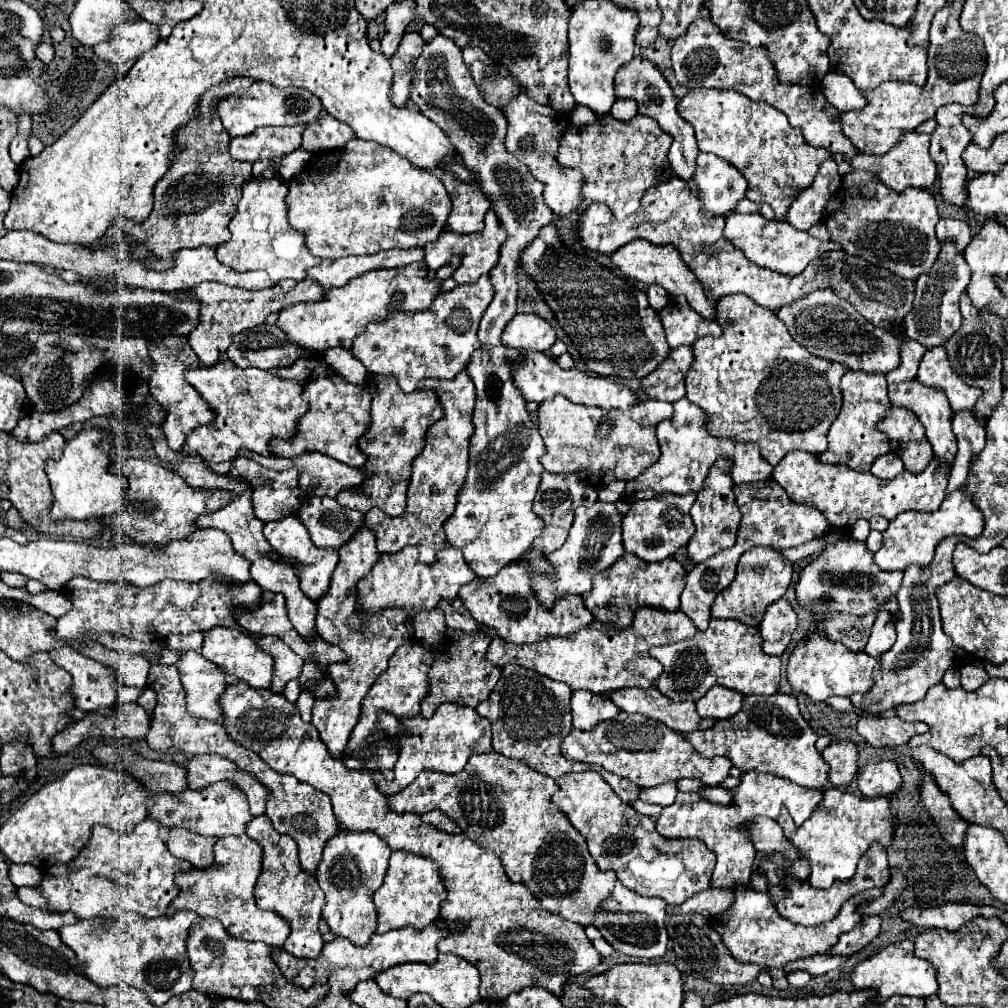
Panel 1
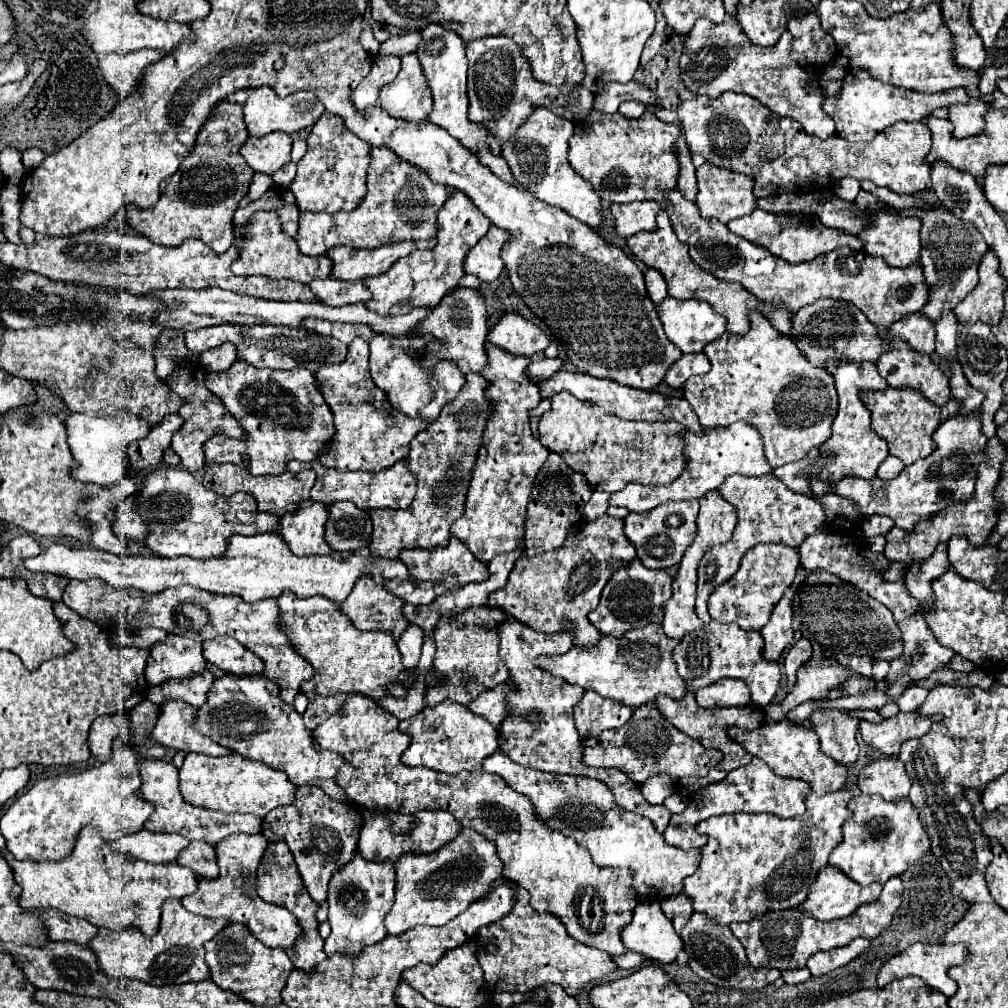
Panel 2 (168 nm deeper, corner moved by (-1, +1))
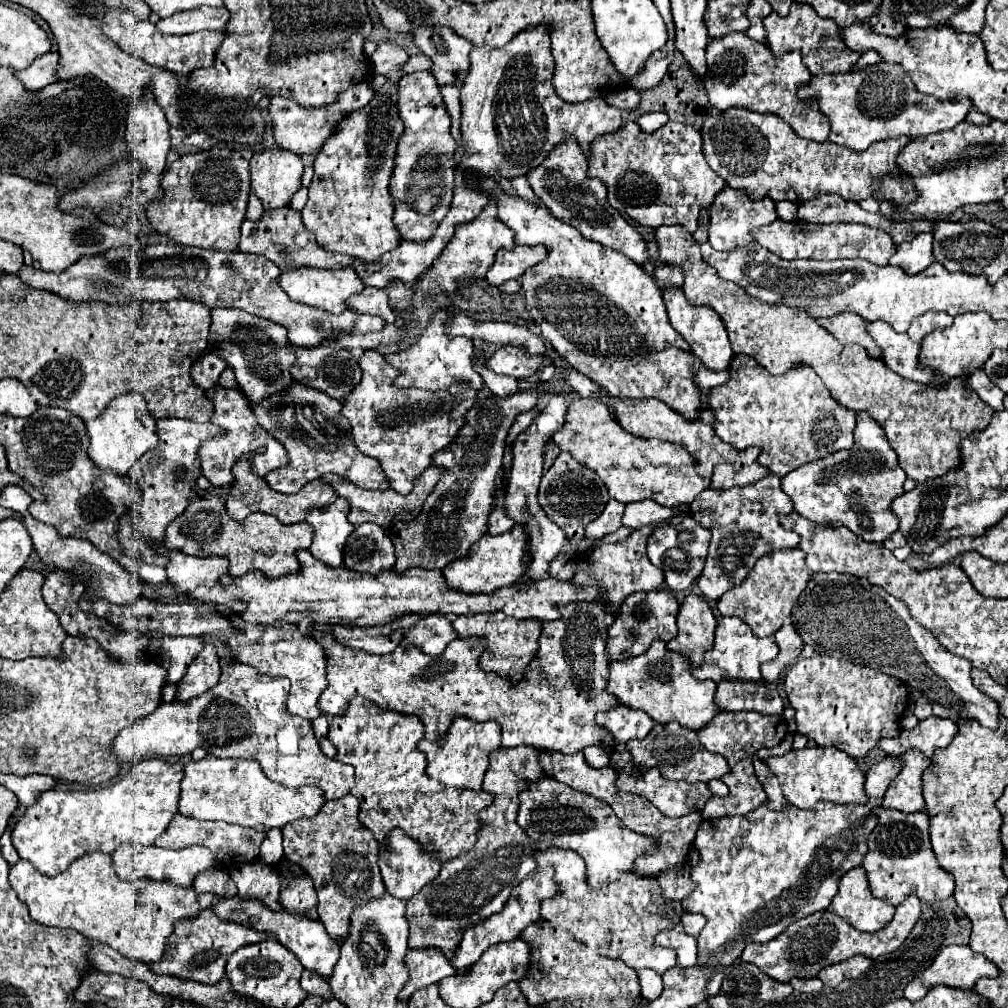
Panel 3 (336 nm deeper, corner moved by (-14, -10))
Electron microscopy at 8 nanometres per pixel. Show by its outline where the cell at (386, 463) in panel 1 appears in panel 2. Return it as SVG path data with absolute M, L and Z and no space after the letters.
M376 335L370 343L370 375L374 383L386 391L390 403L406 413L408 417L422 417L428 423L436 421L442 407L450 403L464 385L464 375L458 365L450 361L438 363L432 371L422 367L422 357L426 347L434 339L430 337L388 337Z

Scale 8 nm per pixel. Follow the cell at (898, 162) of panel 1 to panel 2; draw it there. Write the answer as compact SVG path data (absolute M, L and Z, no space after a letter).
M722 93L716 99L694 97L690 101L684 101L678 107L678 121L682 125L692 155L702 153L704 159L716 167L724 167L752 177L756 181L758 197L774 197L780 193L818 193L822 189L834 189L842 177L854 177L858 181L866 179L874 185L888 187L898 195L916 195L924 191L930 181L930 165L924 159L930 151L932 135L922 121L894 123L886 131L880 131L870 143L850 143L838 137L820 141L806 135L806 131L802 131L802 125L798 125L794 119L778 117L768 107L758 103L758 99L742 93Z

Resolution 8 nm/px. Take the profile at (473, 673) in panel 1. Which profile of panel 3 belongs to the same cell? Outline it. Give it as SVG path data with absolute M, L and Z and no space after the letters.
M487 612L487 614L475 614L475 616L457 616L453 626L461 638L485 634L487 648L479 658L479 666L483 670L493 670L499 676L509 676L513 684L521 682L521 678L529 668L529 662L537 654L537 638L541 634L541 622L515 620L505 616L503 612Z

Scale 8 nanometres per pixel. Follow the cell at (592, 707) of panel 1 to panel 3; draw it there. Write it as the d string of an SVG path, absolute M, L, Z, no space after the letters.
M613 706L609 712L599 712L595 716L597 724L603 726L615 742L627 742L627 740L641 740L649 734L651 726L655 726L655 722L651 722L651 718L647 718L647 714L643 714L643 710L635 710L629 706Z

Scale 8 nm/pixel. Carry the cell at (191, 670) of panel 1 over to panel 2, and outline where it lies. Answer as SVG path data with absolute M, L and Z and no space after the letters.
M168 635L164 641L156 641L150 647L150 657L146 665L146 681L150 685L160 685L168 679L184 679L192 673L206 669L206 659L202 657L202 643L190 637Z

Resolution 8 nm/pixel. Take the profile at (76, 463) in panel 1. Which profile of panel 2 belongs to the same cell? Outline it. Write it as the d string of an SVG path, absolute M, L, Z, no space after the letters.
M70 413L66 419L68 429L68 445L72 457L76 459L76 467L72 475L82 479L84 483L96 483L100 487L116 485L128 467L128 445L134 439L142 439L150 433L150 423L142 421L132 413L124 413L124 417L98 417L86 413Z

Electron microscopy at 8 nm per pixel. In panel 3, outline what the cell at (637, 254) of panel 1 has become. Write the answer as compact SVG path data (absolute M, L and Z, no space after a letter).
M659 226L655 230L655 240L659 260L683 270L685 284L681 290L687 300L695 306L709 306L721 316L729 328L735 354L749 354L771 374L783 374L799 362L811 366L839 404L855 412L865 410L881 424L907 478L925 482L957 466L961 440L975 430L983 430L991 420L993 410L973 390L967 390L961 380L951 378L947 390L931 390L931 386L907 382L899 378L899 374L887 370L881 360L871 358L863 346L835 342L835 338L831 338L831 334L827 334L805 310L787 306L785 302L765 304L751 298L733 282L719 282L717 270L703 262L699 242L681 226Z

